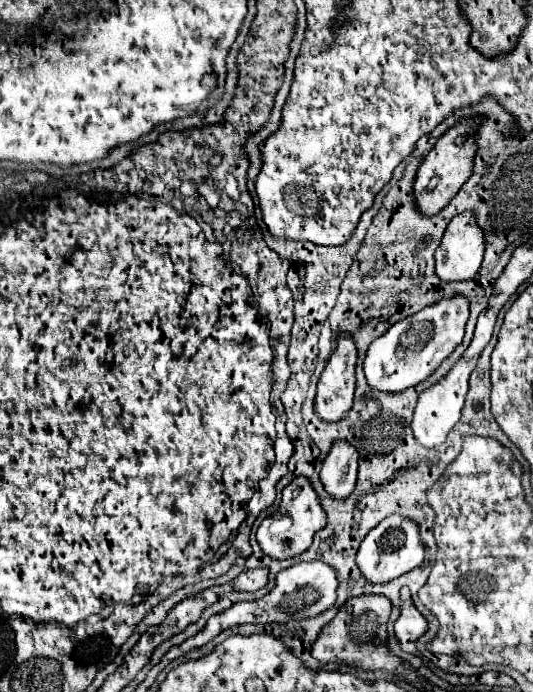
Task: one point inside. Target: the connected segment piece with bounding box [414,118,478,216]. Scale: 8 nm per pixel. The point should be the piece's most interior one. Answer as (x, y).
(448, 165)

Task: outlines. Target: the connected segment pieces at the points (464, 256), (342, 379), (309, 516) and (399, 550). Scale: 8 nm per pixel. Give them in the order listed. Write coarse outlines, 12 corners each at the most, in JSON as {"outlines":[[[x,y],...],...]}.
{"outlines":[[[472,214],[456,216],[436,250],[444,282],[474,278],[484,236]],[[342,334],[316,388],[314,414],[352,408],[356,346]],[[306,478],[282,490],[256,540],[264,554],[302,554],[326,526]],[[384,518],[356,554],[360,574],[386,584],[424,562],[410,518]]]}

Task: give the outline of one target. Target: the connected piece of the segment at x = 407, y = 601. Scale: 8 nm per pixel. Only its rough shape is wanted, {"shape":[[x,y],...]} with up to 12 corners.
{"shape":[[400,590],[400,616],[394,622],[398,644],[414,652],[414,640],[426,632],[426,620]]}

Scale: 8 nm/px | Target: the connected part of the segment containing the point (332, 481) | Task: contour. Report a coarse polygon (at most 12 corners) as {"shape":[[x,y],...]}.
{"shape":[[336,442],[320,480],[334,500],[356,486],[358,452]]}

